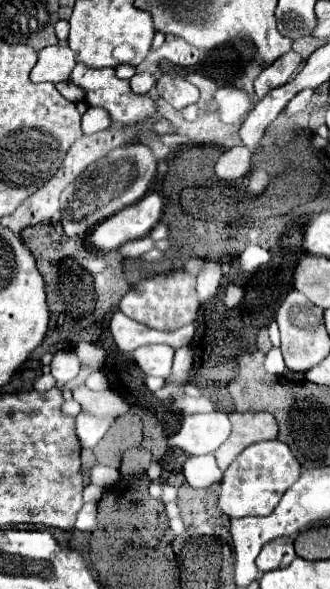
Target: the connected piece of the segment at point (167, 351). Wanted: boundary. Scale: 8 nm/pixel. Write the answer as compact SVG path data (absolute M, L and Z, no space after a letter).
M144 345L130 351L130 357L146 375L166 379L172 373L174 349L170 345Z

